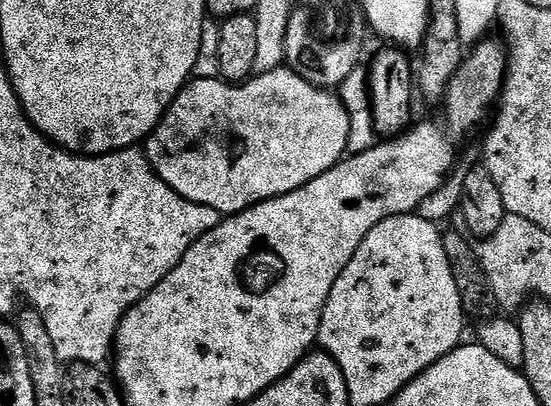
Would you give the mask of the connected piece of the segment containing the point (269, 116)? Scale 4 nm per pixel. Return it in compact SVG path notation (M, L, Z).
M280 66L274 71L255 74L240 84L227 82L221 78L195 78L184 86L182 92L176 97L158 127L151 133L144 143L144 152L151 167L161 179L183 198L202 206L213 207L223 216L232 216L258 202L268 201L270 198L280 197L305 186L312 179L325 174L347 154L347 143L350 133L349 115L339 96L331 90L320 89L297 75L296 71L287 66Z

